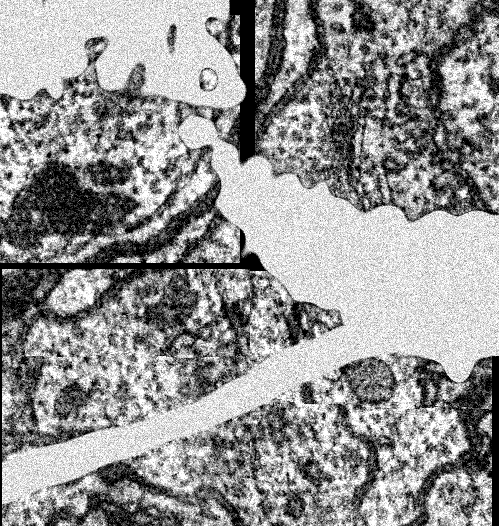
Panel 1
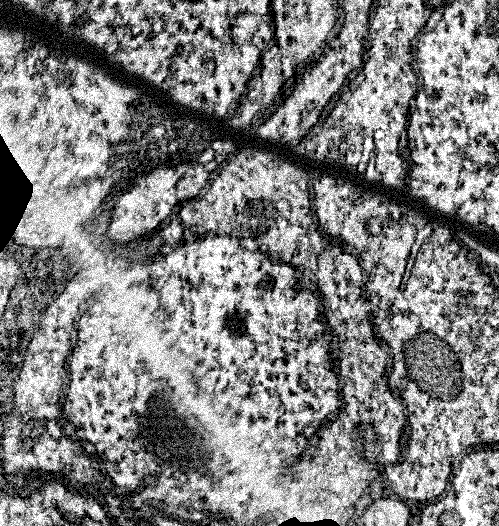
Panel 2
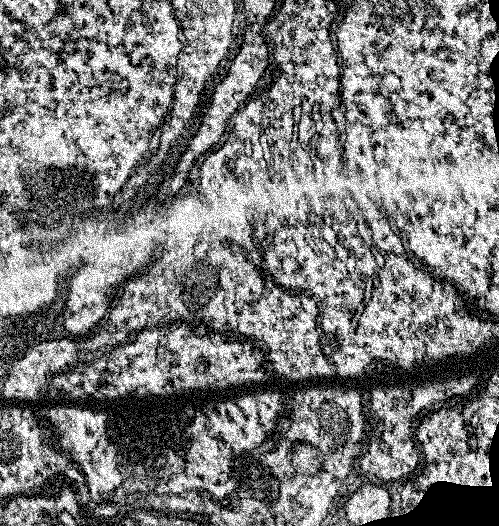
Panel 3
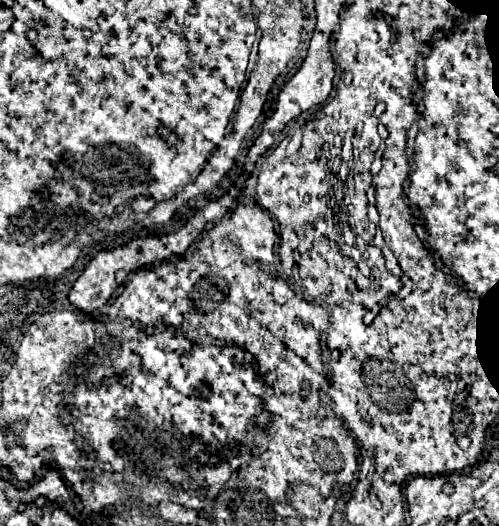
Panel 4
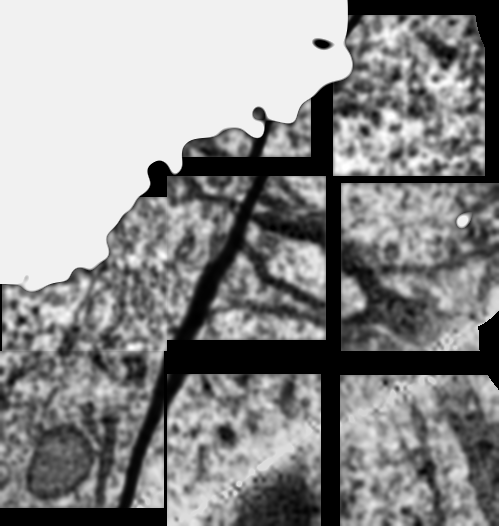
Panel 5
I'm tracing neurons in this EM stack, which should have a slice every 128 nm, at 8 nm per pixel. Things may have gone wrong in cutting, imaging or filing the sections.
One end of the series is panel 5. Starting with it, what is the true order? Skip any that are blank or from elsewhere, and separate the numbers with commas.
5, 2, 3, 4, 1

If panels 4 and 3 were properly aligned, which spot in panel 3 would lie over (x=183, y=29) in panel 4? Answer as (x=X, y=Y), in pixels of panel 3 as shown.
(x=109, y=36)

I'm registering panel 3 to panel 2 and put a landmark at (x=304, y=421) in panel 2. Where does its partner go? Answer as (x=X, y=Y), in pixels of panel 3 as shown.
(x=280, y=427)

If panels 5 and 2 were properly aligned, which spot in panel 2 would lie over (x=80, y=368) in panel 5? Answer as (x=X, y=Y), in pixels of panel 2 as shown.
(x=423, y=282)

